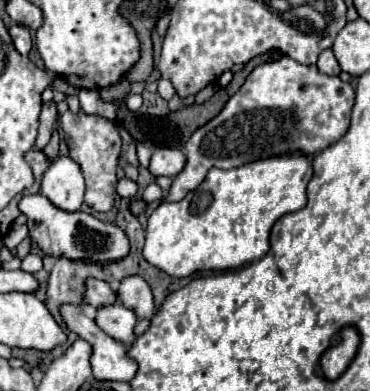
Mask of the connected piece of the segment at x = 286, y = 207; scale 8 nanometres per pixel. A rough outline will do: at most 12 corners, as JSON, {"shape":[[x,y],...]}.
{"shape":[[291,153],[211,169],[149,217],[143,257],[171,277],[269,251],[307,203]]}

